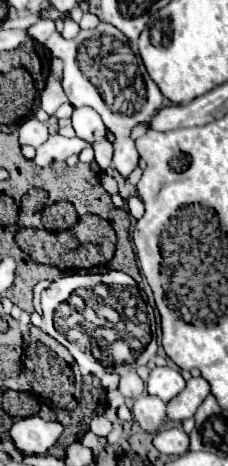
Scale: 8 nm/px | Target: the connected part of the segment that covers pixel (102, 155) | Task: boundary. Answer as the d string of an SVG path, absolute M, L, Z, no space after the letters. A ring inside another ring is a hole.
M81 107L73 111L73 129L77 133L77 137L81 137L83 141L91 143L93 151L95 151L95 161L101 169L107 169L111 165L111 157L113 157L113 145L107 141L105 133L105 125L99 117L97 111L89 109L89 107Z

